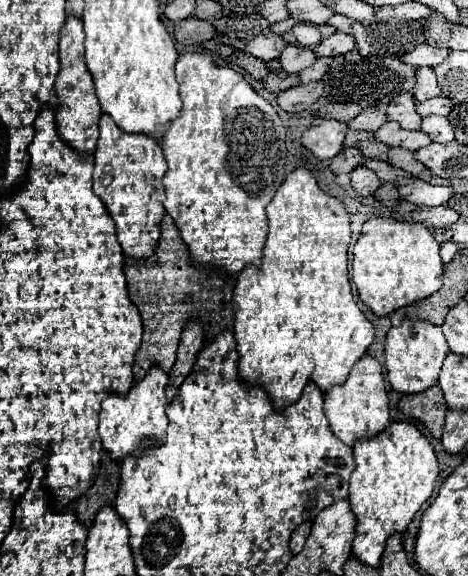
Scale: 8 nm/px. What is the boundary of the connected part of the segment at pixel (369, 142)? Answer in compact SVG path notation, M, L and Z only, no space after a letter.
M350 131L344 145L360 149L364 153L364 157L370 157L370 159L386 161L386 155L388 155L388 145L378 141L374 137L374 133L370 133L370 131Z

